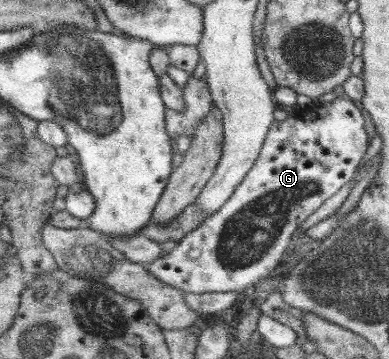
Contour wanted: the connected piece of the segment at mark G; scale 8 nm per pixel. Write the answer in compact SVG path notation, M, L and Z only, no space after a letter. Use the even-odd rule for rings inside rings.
M344 96L336 97L332 102L324 103L323 105L315 104L315 108L306 110L304 114L288 115L288 118L282 120L282 122L274 120L268 127L258 156L254 159L252 166L250 166L248 172L242 177L238 186L234 188L234 192L230 193L226 202L224 202L216 212L213 212L210 217L204 218L197 228L187 232L181 240L178 241L176 248L170 250L170 252L162 256L162 258L154 259L150 263L147 263L145 269L151 272L154 278L161 280L164 284L176 288L176 290L181 292L232 292L235 290L243 291L245 288L248 288L248 286L254 286L258 280L262 280L262 278L266 278L266 276L274 273L274 270L280 264L279 260L283 259L282 255L288 246L288 242L290 242L292 232L294 232L294 230L306 220L306 217L310 216L326 198L330 198L338 188L344 186L344 184L349 181L350 176L352 176L352 173L356 170L356 166L358 166L358 162L360 162L360 158L364 156L368 142L369 140L364 130L364 122L360 109Z

